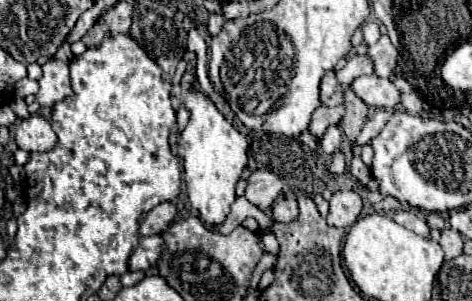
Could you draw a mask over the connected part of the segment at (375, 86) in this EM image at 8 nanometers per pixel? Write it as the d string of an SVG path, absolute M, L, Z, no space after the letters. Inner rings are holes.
M360 76L352 82L352 90L374 108L394 108L400 102L398 88L388 78L372 76Z

